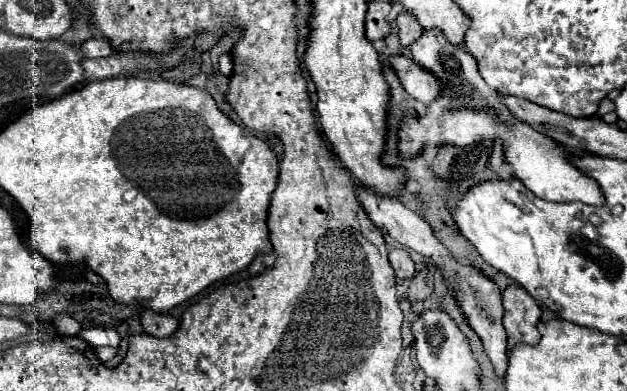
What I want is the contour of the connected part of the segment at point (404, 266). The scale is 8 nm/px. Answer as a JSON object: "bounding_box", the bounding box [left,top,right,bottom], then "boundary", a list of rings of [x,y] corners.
{"bounding_box":[389,248,415,278],"boundary":[[[403,248],[389,250],[389,262],[391,262],[397,278],[411,278],[415,274],[415,264],[413,264],[409,252]]]}

